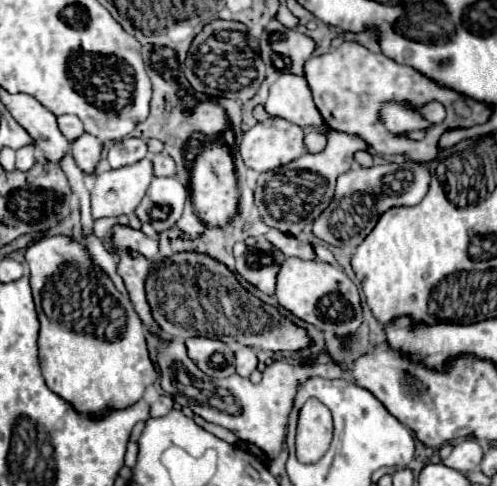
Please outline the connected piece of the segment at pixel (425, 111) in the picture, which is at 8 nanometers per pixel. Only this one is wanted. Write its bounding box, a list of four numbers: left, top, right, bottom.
[415,101,445,125]

